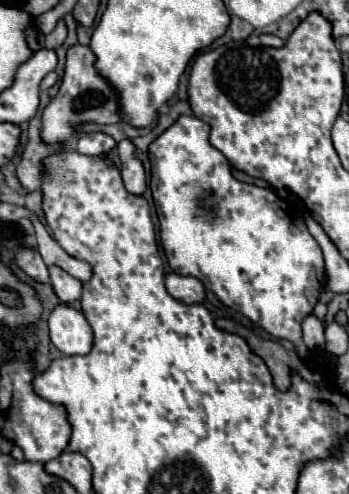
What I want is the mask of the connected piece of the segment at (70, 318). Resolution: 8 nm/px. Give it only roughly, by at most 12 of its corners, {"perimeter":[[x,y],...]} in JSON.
{"perimeter":[[59,304],[51,342],[63,354],[87,354],[93,330],[83,312]]}

